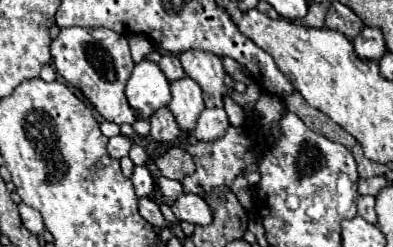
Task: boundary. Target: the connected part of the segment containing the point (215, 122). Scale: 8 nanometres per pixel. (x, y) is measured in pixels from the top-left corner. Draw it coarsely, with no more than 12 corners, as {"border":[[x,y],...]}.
{"border":[[206,108],[192,134],[202,142],[224,136],[224,108]]}

